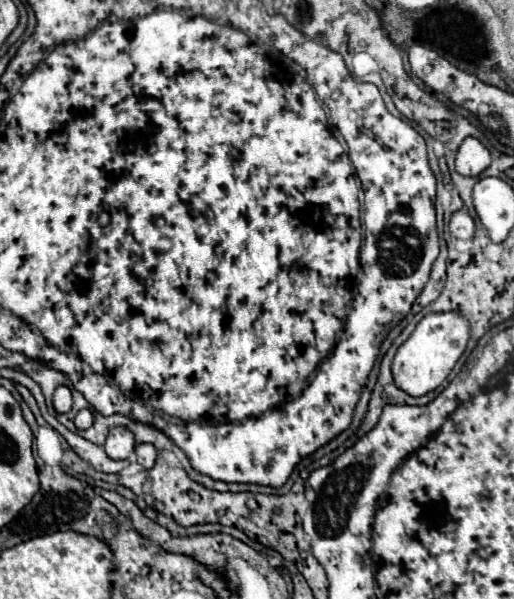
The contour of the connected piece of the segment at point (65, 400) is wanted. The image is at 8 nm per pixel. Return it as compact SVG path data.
M58 386L52 400L54 400L54 410L58 414L70 412L70 408L72 408L72 394L70 394L70 390L66 386Z

